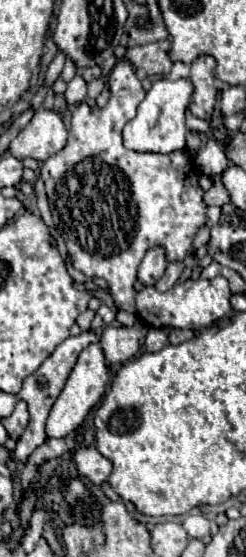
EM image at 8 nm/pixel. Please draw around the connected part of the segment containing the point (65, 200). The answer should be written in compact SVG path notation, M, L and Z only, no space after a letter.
M116 62L108 76L108 90L110 100L104 108L88 106L84 102L74 108L68 144L58 154L42 162L40 178L46 186L54 226L68 248L72 266L88 278L104 278L116 308L134 312L134 282L144 252L154 244L162 244L170 262L184 260L194 234L206 222L206 206L202 204L202 190L196 186L198 170L184 150L172 154L146 154L124 148L120 136L122 126L136 116L136 108L146 96L130 62Z

